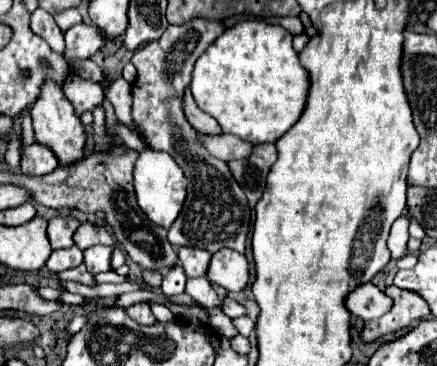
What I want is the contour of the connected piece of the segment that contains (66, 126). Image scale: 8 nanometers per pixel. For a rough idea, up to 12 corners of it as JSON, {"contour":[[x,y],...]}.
{"contour":[[60,84],[32,104],[36,142],[62,166],[84,156],[84,126]]}

